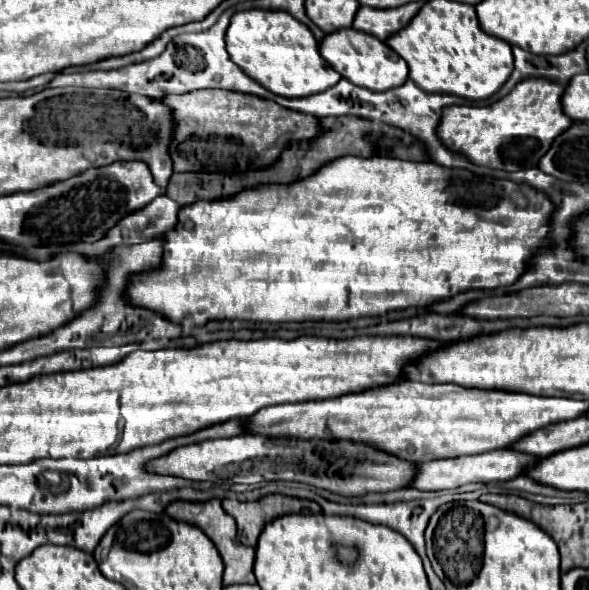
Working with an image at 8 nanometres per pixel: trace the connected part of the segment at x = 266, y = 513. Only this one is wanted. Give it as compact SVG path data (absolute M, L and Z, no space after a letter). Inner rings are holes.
M270 494L256 502L222 500L224 510L238 524L238 540L246 546L256 546L262 528L284 514L310 514L310 500L290 498L282 494Z

